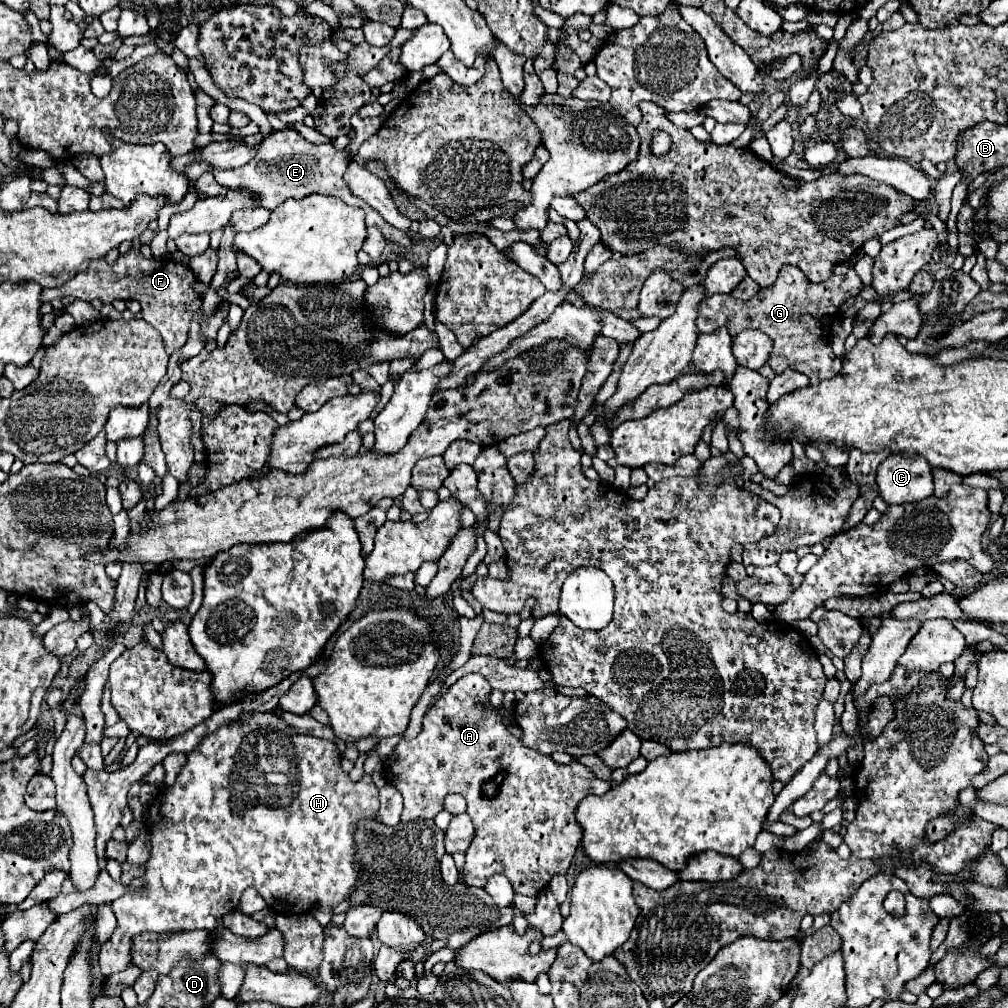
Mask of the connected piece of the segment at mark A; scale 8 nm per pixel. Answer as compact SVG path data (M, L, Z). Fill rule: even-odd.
M470 673L458 679L442 697L434 701L434 705L424 715L424 727L420 735L412 741L402 739L394 749L396 759L390 767L386 767L384 777L388 785L396 787L404 795L404 811L402 821L412 819L434 819L436 813L442 811L442 801L452 791L464 791L464 799L468 803L468 815L472 817L476 837L466 851L466 865L464 865L464 879L470 887L484 887L486 879L494 873L502 873L508 877L516 893L536 897L556 873L566 873L570 861L580 845L582 827L576 821L576 807L586 795L602 795L606 793L612 783L596 777L586 765L570 763L558 765L548 755L542 755L534 749L522 745L506 725L502 723L500 709L492 707L488 695L492 687L486 679L478 673ZM498 771L504 773L504 781L500 787L500 795L496 799L486 799L482 795L482 783L492 779Z

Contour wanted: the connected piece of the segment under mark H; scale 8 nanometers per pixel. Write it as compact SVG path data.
M272 709L266 713L246 713L246 715L238 717L238 721L230 721L230 725L226 723L218 731L206 735L206 739L202 739L202 743L194 751L186 753L188 761L182 767L182 771L178 773L176 783L172 787L160 791L160 795L152 801L150 811L146 811L146 819L144 819L146 827L150 825L150 843L152 843L150 859L146 863L146 873L142 877L146 881L146 891L134 893L134 895L128 893L112 903L118 925L116 925L112 937L102 945L100 955L98 955L98 963L100 963L100 969L104 975L114 975L128 967L130 947L132 947L130 939L138 933L144 933L144 931L166 933L166 931L190 931L190 929L212 931L218 923L216 919L224 917L228 911L234 911L238 907L240 895L248 887L254 887L264 897L266 905L278 915L304 913L304 911L310 911L314 905L336 907L338 903L342 903L344 899L348 899L352 895L356 881L360 877L360 865L356 863L354 833L362 819L378 821L378 809L380 809L378 787L374 785L370 775L364 775L360 781L350 781L348 773L344 773L340 767L340 753L332 741L318 739L312 735L298 735L290 723L286 723L282 717L278 717L278 711L280 709Z

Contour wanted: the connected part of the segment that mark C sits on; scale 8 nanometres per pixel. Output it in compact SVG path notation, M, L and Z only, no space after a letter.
M890 455L880 463L876 483L888 505L918 503L932 495L930 465L920 455Z

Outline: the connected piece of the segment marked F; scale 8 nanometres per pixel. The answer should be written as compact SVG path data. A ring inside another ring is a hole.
M131 248L126 254L119 256L114 265L108 265L105 259L94 260L90 263L90 271L74 275L66 285L56 289L44 289L42 301L50 303L54 297L72 295L74 299L100 299L102 303L112 303L116 299L130 299L136 295L136 301L142 305L142 319L160 331L166 345L166 353L174 355L178 349L186 345L192 317L200 313L204 303L204 295L200 297L200 293L194 291L194 283L198 281L188 265L184 267L178 261L154 257L148 261L138 249Z

